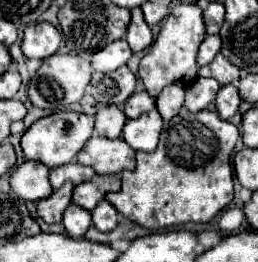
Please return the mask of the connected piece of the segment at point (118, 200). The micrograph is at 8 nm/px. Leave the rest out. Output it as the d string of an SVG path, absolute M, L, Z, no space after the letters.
M183 108L171 122L165 122L155 152L137 152L135 170L133 172L123 170L121 190L115 194L107 194L105 198L117 208L119 214L149 230L161 230L169 226L187 224L187 222L203 222L203 224L211 222L233 200L231 152L237 144L237 138L239 138L239 130L235 128L235 124L221 120L217 112L201 110L193 114Z

